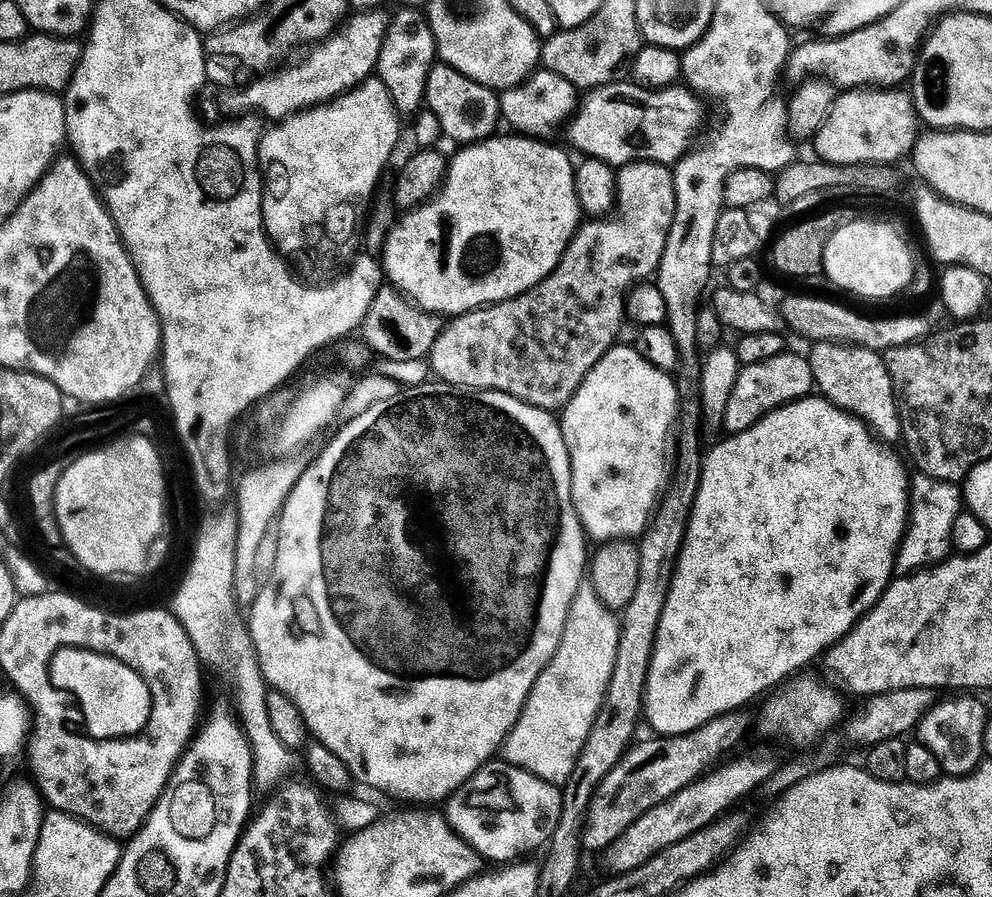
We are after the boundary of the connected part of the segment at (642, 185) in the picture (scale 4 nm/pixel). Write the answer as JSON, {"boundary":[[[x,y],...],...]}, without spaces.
{"boundary":[[[637,162],[625,164],[616,172],[616,200],[614,213],[605,215],[603,218],[592,218],[581,223],[576,238],[570,242],[570,246],[564,251],[564,256],[558,262],[558,266],[538,286],[534,286],[529,292],[523,292],[521,296],[513,300],[503,300],[501,304],[489,304],[486,308],[478,308],[474,312],[465,312],[463,316],[455,317],[452,324],[443,329],[434,342],[430,365],[437,381],[441,384],[449,384],[461,390],[475,390],[477,392],[501,392],[510,394],[522,402],[526,402],[535,408],[541,408],[544,412],[555,413],[562,410],[574,398],[574,394],[582,386],[584,378],[594,370],[594,366],[605,354],[614,347],[617,347],[617,340],[620,334],[620,327],[626,321],[626,297],[634,288],[651,281],[656,273],[660,271],[662,254],[666,250],[666,242],[670,234],[670,226],[674,226],[674,214],[676,213],[676,191],[672,182],[672,172],[663,164],[651,162]]]}

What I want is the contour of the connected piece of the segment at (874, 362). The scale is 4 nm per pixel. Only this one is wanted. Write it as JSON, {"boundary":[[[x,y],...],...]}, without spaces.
{"boundary":[[[820,342],[813,348],[816,349],[810,352],[812,379],[819,395],[857,420],[863,420],[885,445],[892,446],[895,440],[897,443],[902,436],[900,405],[892,389],[892,379],[884,365],[883,355],[846,344]]]}

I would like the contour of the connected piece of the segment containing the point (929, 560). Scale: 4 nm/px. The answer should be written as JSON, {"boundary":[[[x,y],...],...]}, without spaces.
{"boundary":[[[923,474],[911,477],[907,489],[907,519],[900,548],[896,551],[897,577],[911,576],[926,568],[943,564],[953,555],[954,521],[962,511],[962,492],[955,484],[947,484]]]}

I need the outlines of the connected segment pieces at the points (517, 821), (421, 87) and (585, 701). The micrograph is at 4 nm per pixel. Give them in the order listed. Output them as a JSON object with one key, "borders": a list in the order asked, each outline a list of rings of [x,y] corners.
{"borders":[[[[508,786],[506,800],[480,800],[476,792],[472,794],[474,796],[460,796],[455,792],[449,796],[446,801],[446,807],[448,807],[446,819],[457,836],[460,836],[485,861],[516,862],[527,857],[524,855],[534,851],[535,848],[543,849],[552,839],[548,830],[550,826],[556,826],[558,820],[524,820],[524,816],[502,810],[502,804],[510,808],[510,786]]],[[[407,6],[401,8],[401,12],[396,17],[393,15],[388,21],[388,33],[382,42],[382,54],[376,63],[375,75],[386,86],[386,90],[390,94],[397,112],[401,114],[407,114],[407,112],[416,114],[425,107],[428,75],[432,67],[437,63],[438,53],[436,51],[436,39],[432,33],[431,26],[428,25],[427,15],[423,11]]],[[[591,583],[581,584],[570,606],[562,642],[504,742],[502,756],[507,763],[560,786],[572,768],[572,760],[582,754],[582,746],[586,746],[586,738],[602,710],[619,641],[620,620],[601,603]]]]}

